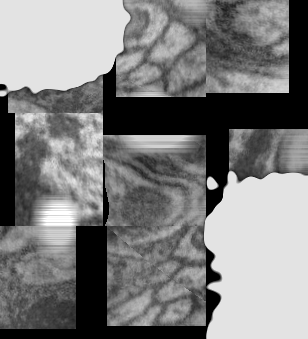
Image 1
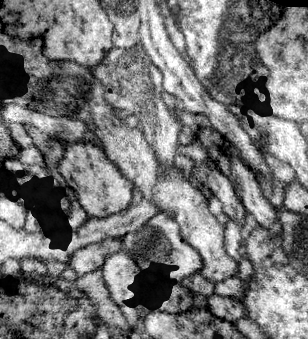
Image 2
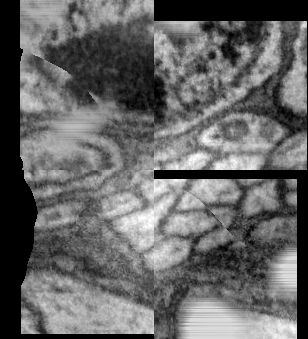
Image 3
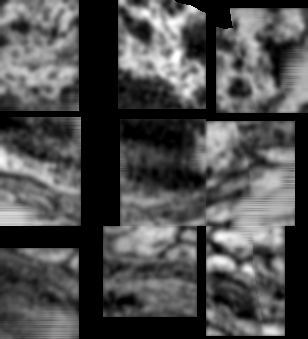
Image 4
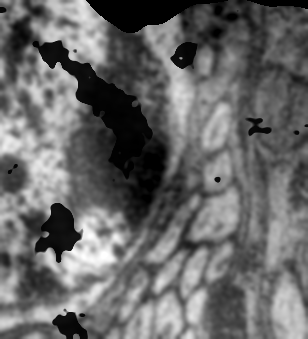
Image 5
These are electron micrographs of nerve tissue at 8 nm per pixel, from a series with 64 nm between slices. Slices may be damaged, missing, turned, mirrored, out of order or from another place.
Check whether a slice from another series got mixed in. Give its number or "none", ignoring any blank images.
2

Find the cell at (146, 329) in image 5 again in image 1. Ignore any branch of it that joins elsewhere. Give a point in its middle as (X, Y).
(190, 277)

